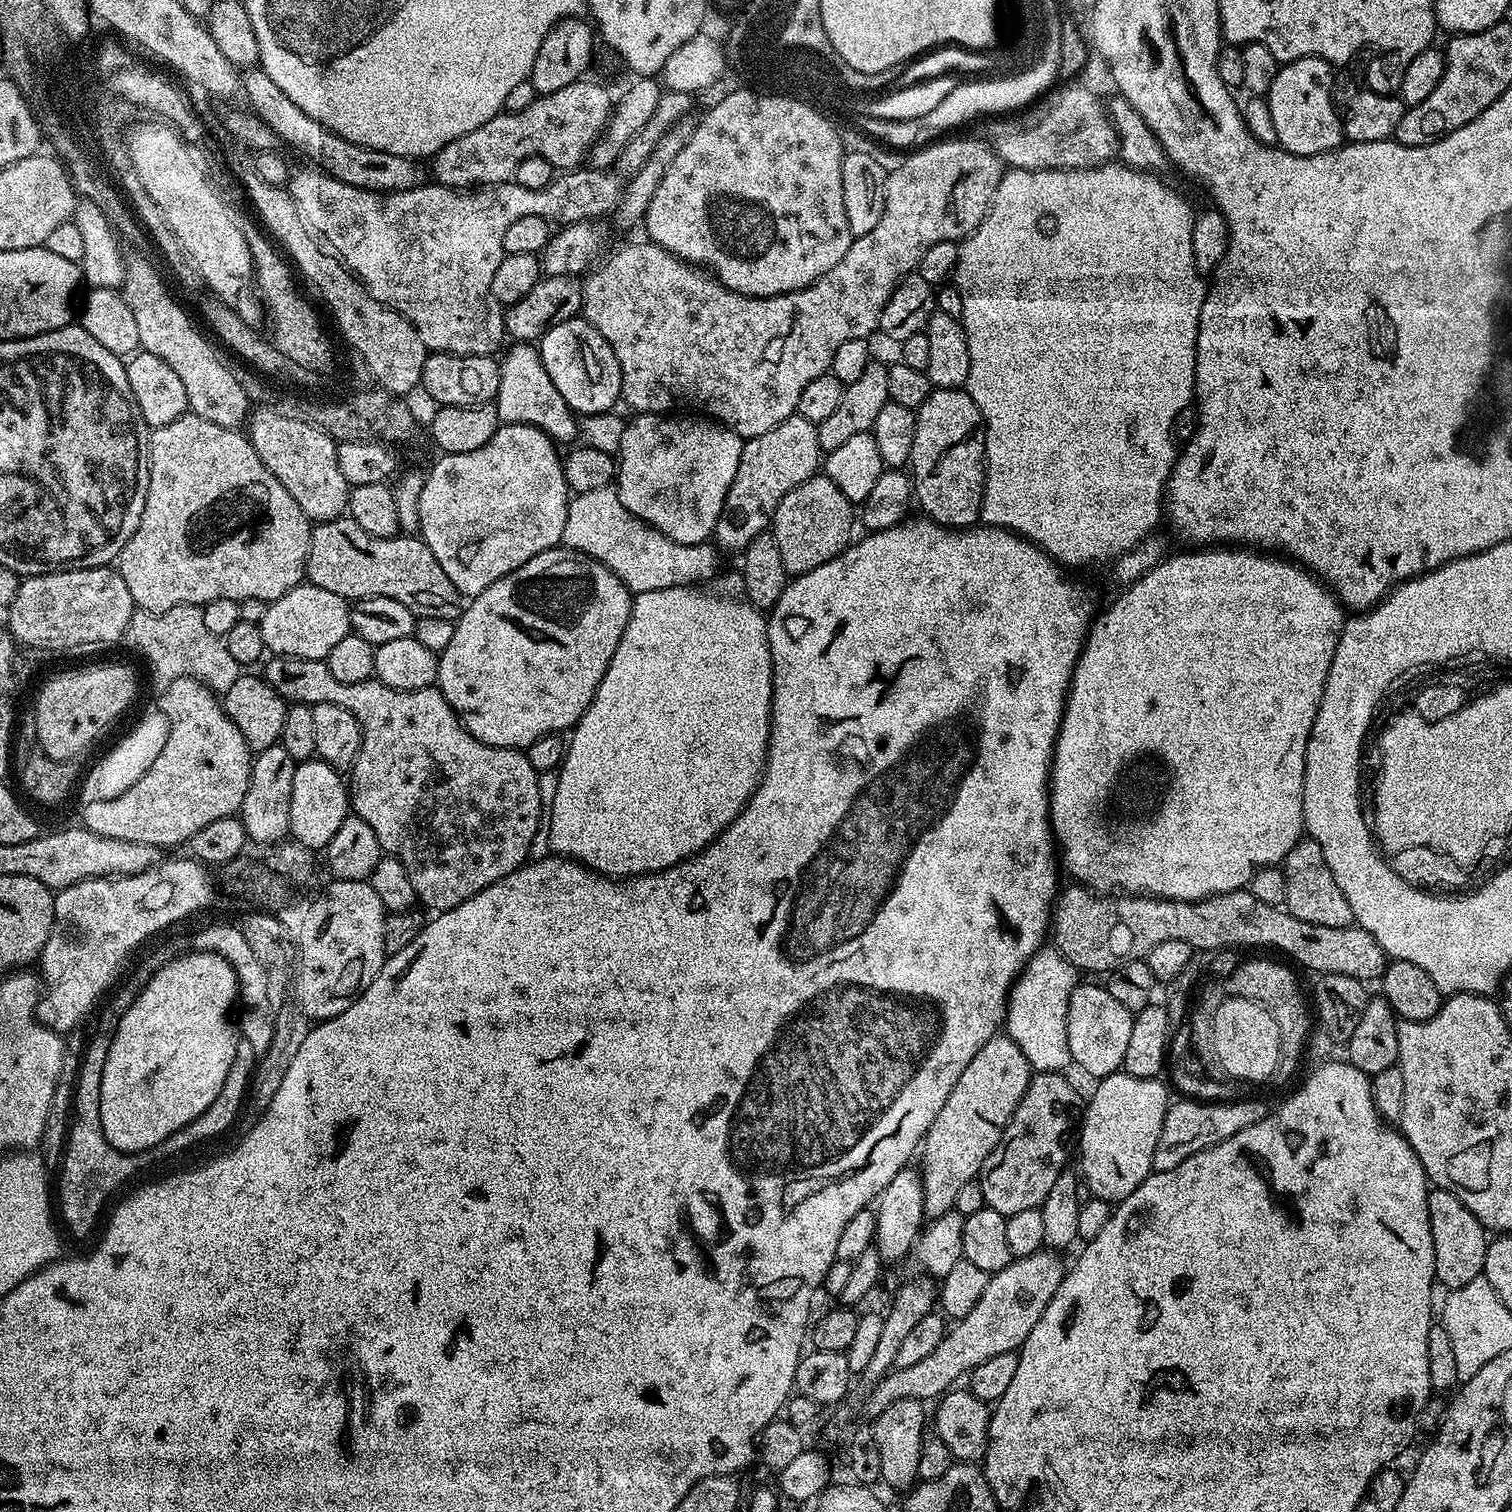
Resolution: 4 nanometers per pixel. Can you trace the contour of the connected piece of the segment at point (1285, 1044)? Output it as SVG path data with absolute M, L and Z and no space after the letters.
M1248 960L1237 968L1235 965L1222 980L1223 991L1228 996L1258 1001L1272 1015L1274 1022L1278 1022L1280 1057L1276 1067L1277 1081L1288 1080L1295 1074L1296 1067L1300 1064L1300 1055L1304 1052L1304 1043L1308 1040L1308 1016L1310 1020L1310 1008L1306 1003L1305 993L1304 996L1300 993L1300 984L1296 981L1295 974L1287 968L1287 963L1284 964L1279 964L1276 960Z

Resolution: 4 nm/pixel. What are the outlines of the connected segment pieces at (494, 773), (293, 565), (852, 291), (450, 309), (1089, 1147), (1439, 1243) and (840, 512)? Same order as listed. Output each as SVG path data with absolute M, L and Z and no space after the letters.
M272 656L263 665L263 668L262 675L266 683L274 686L274 690L278 690L278 694L287 697L292 704L311 706L330 702L334 706L342 706L342 710L350 710L350 714L354 714L354 718L360 723L362 742L356 755L356 763L350 769L350 775L352 775L352 780L350 776L351 811L360 816L362 822L367 822L370 825L370 830L374 830L374 834L378 834L381 849L398 862L402 862L402 866L406 866L406 874L410 874L410 886L414 886L414 894L421 905L424 903L426 907L433 908L431 911L436 914L450 910L454 906L474 898L474 894L486 890L486 886L506 878L529 859L531 843L534 842L535 832L539 829L540 794L538 774L534 770L534 766L530 766L527 751L518 748L495 748L489 744L483 744L481 740L474 739L460 723L460 717L452 709L450 702L446 702L439 687L433 686L413 692L403 692L394 690L375 678L366 682L350 682L349 684L338 682L338 678L334 678L334 674L330 674L327 663L314 658Z
M185 414L174 422L161 428L151 429L148 437L148 469L150 470L150 486L146 494L146 506L142 510L140 525L130 534L126 546L122 546L118 557L118 571L122 582L126 582L126 590L130 590L133 605L141 612L165 612L179 604L209 604L214 598L230 598L231 600L245 600L258 598L271 602L282 598L290 590L294 590L305 579L308 567L308 551L312 537L313 521L302 514L302 506L286 494L286 486L266 470L262 458L254 450L243 431L235 428L223 428L214 422L206 422L206 418Z
M944 140L941 144L928 144L925 148L919 148L909 151L907 153L909 156L896 169L891 169L888 172L888 181L884 187L884 209L878 226L874 226L874 230L870 230L870 234L855 237L850 250L846 250L842 262L838 262L838 266L834 266L834 270L830 270L822 278L818 278L809 288L799 288L793 292L783 292L777 296L743 296L726 286L722 286L711 272L697 265L688 264L684 260L679 260L674 254L667 252L665 248L651 242L628 244L625 248L618 249L612 257L609 255L583 281L584 307L582 316L583 319L592 323L594 330L598 330L598 334L602 334L602 338L606 338L606 342L612 347L618 358L623 403L628 403L634 410L632 412L636 414L672 414L677 410L703 414L705 417L719 421L743 438L766 434L766 430L774 430L774 426L778 426L783 420L794 415L802 389L812 379L818 378L818 374L831 369L832 359L838 346L842 346L842 342L846 342L850 338L862 340L871 337L871 332L875 333L879 329L882 310L886 306L886 302L890 302L890 294L904 276L913 275L919 269L922 254L926 254L926 250L930 250L930 246L935 246L938 242L963 240L984 221L984 213L988 211L998 182L1006 171L1006 165L1000 159L1000 155L993 150L991 143L985 141L983 144L980 140Z
M591 166L561 171L550 183L542 186L542 190L530 190L515 182L485 184L475 190L457 190L425 182L419 188L401 192L371 192L338 182L338 178L327 172L308 171L312 172L300 172L297 176L295 173L287 189L309 229L322 240L324 236L323 243L375 300L406 317L416 327L425 348L459 356L499 353L500 343L506 340L502 305L492 293L494 270L498 270L498 262L502 262L506 254L502 246L506 229L517 218L531 216L546 218L556 226L604 218L600 216L617 209L626 187L625 177L619 171Z
M1123 1070L1103 1077L1097 1084L1100 1085L1093 1090L1092 1097L1089 1100L1087 1097L1086 1107L1082 1112L1082 1123L1078 1128L1081 1168L1079 1171L1082 1173L1083 1183L1090 1186L1095 1199L1119 1202L1128 1197L1146 1177L1153 1173L1154 1146L1158 1146L1158 1134L1162 1134L1162 1122L1168 1113L1170 1088L1163 1079L1134 1078Z
M1433 1187L1428 1193L1428 1217L1430 1218L1430 1230L1432 1231L1432 1241L1434 1242L1434 1266L1436 1267L1436 1279L1442 1285L1443 1283L1448 1290L1453 1290L1466 1286L1468 1282L1473 1282L1474 1278L1481 1276L1486 1262L1486 1250L1488 1249L1489 1233L1480 1225L1478 1218L1454 1198L1446 1190Z
M817 474L794 486L794 490L778 502L778 510L774 510L770 525L774 542L778 542L778 554L782 554L782 566L797 577L841 556L854 540L852 520L854 524L852 501L834 486L834 482L830 482L828 476Z

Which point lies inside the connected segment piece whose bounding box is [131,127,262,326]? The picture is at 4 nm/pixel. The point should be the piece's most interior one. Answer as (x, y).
(216, 243)

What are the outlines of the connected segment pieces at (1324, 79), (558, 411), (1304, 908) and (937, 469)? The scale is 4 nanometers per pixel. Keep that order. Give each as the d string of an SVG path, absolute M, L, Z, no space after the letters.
M1303 56L1287 61L1278 70L1274 86L1270 86L1266 99L1270 106L1276 139L1285 152L1313 156L1341 147L1345 139L1344 125L1334 99L1334 88L1332 92L1332 72L1333 65L1317 56Z
M530 342L511 346L500 363L499 390L494 401L497 419L506 424L533 425L562 446L575 443L580 436L579 419L542 366L539 349Z
M1301 838L1290 850L1290 854L1286 854L1282 867L1286 878L1283 907L1291 916L1302 918L1302 922L1314 922L1314 926L1346 928L1353 923L1350 902L1346 902L1346 894L1338 890L1334 874L1330 874L1330 866L1326 866L1322 846L1318 846L1316 840Z
M937 388L928 395L926 402L915 409L916 429L914 450L910 450L910 475L915 503L927 519L945 528L970 528L980 520L984 501L984 419L974 406L974 398L964 388Z

